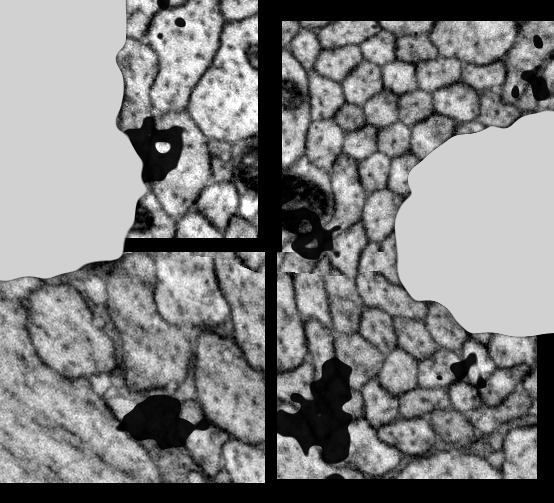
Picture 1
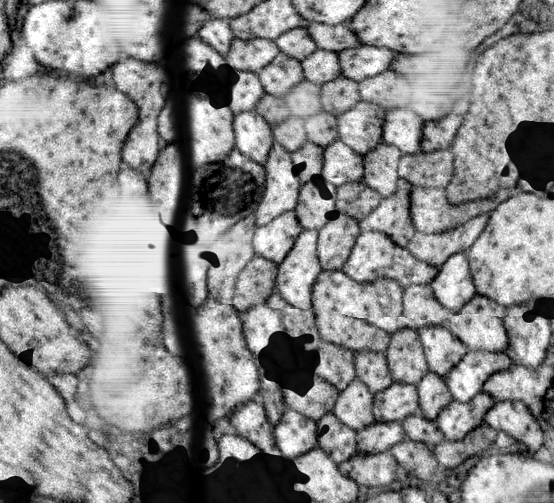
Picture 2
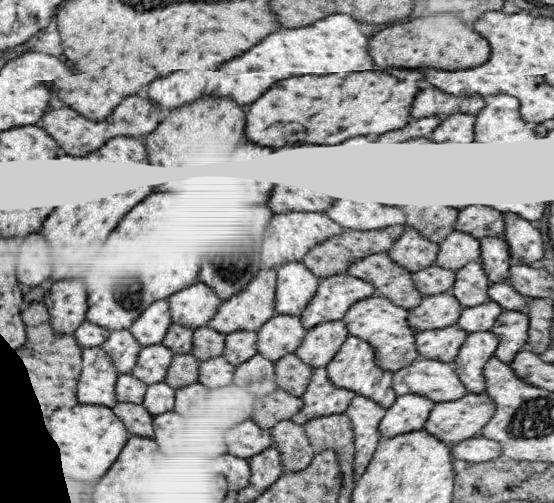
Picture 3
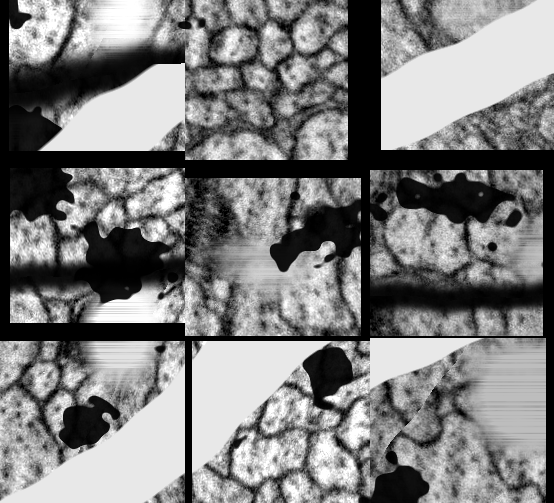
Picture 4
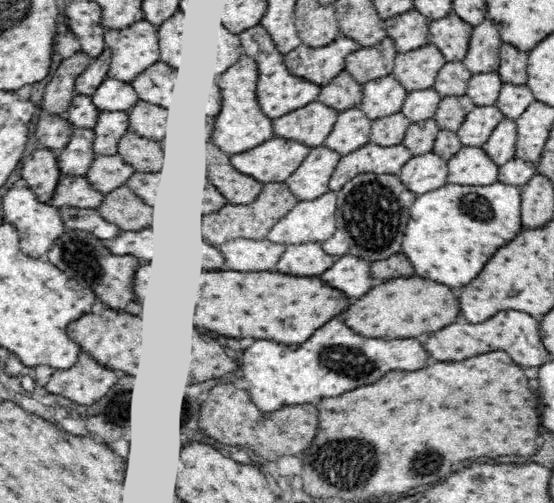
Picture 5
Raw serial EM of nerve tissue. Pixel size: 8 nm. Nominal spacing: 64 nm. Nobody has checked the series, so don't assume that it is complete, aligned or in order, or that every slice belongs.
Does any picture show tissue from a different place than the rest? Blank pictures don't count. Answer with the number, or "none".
none

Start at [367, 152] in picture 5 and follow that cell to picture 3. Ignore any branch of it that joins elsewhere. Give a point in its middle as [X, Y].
[249, 308]

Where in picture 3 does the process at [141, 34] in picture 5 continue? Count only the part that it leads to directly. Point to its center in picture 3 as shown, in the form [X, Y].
[478, 347]

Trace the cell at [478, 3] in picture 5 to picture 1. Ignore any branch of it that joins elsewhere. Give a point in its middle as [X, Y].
[478, 78]

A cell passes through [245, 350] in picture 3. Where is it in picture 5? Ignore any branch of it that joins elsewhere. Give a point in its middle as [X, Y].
[388, 131]

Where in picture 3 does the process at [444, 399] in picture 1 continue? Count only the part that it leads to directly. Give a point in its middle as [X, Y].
[496, 255]

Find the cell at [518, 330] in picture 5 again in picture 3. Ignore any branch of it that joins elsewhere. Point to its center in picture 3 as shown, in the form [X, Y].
[76, 136]

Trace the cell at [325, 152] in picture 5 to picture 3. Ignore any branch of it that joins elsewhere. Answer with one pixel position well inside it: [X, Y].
[296, 283]

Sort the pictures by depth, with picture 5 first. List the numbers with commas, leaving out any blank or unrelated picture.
5, 1, 4, 2, 3

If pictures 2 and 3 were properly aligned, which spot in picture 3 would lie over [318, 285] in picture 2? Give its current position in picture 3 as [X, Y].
[352, 312]

